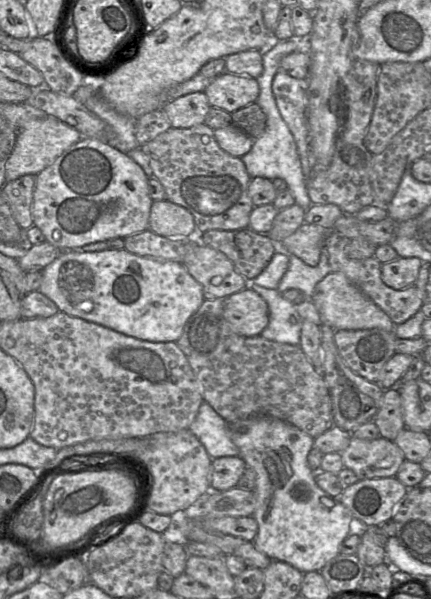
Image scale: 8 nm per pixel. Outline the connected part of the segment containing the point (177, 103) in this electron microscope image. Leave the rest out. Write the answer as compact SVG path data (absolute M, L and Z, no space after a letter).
M192 92L166 103L165 112L171 127L191 128L205 122L211 108L204 92Z

